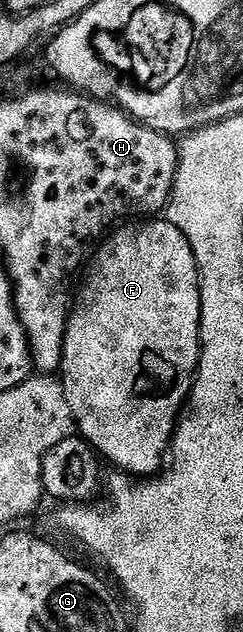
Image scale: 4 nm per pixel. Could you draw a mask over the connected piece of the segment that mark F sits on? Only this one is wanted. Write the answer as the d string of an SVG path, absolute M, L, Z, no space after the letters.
M133 220L128 224L118 225L101 244L93 263L92 258L88 263L89 275L81 286L81 295L78 298L76 295L69 312L69 322L65 326L65 343L61 353L59 381L67 396L67 404L71 404L71 416L80 437L84 438L102 459L107 458L114 462L117 465L114 467L118 471L134 476L153 476L162 469L160 466L165 458L165 449L168 448L169 441L175 438L179 415L186 405L189 391L193 388L193 375L197 373L197 365L201 359L201 281L197 275L195 252L191 252L187 236L183 236L183 232L179 232L179 228L175 228L175 224L168 220Z

